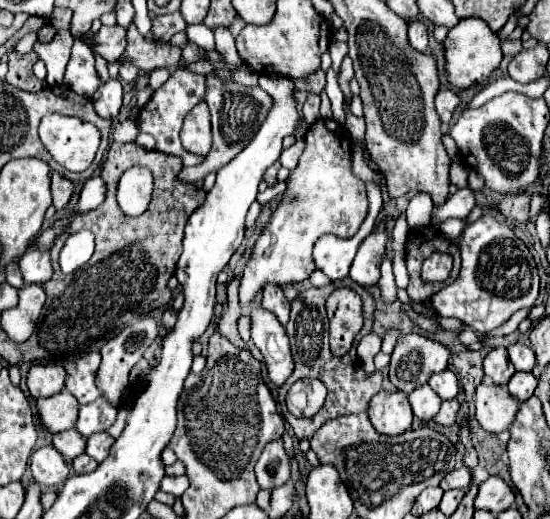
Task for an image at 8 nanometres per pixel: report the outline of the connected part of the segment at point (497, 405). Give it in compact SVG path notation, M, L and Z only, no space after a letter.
M478 384L476 386L476 420L486 432L498 434L502 430L508 430L516 412L518 412L518 400L510 396L506 386L496 384Z

